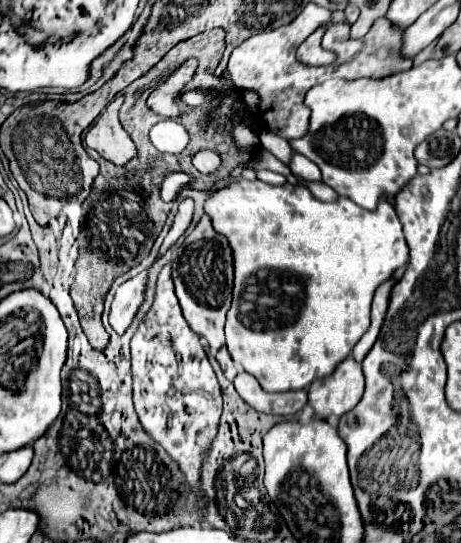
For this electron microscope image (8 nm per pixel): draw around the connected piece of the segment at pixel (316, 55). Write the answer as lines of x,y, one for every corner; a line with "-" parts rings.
317,30
315,34
311,34
299,48
297,48
297,60
303,64
311,64
311,66
319,66
319,64
327,64
335,60
335,54
321,48
321,30

